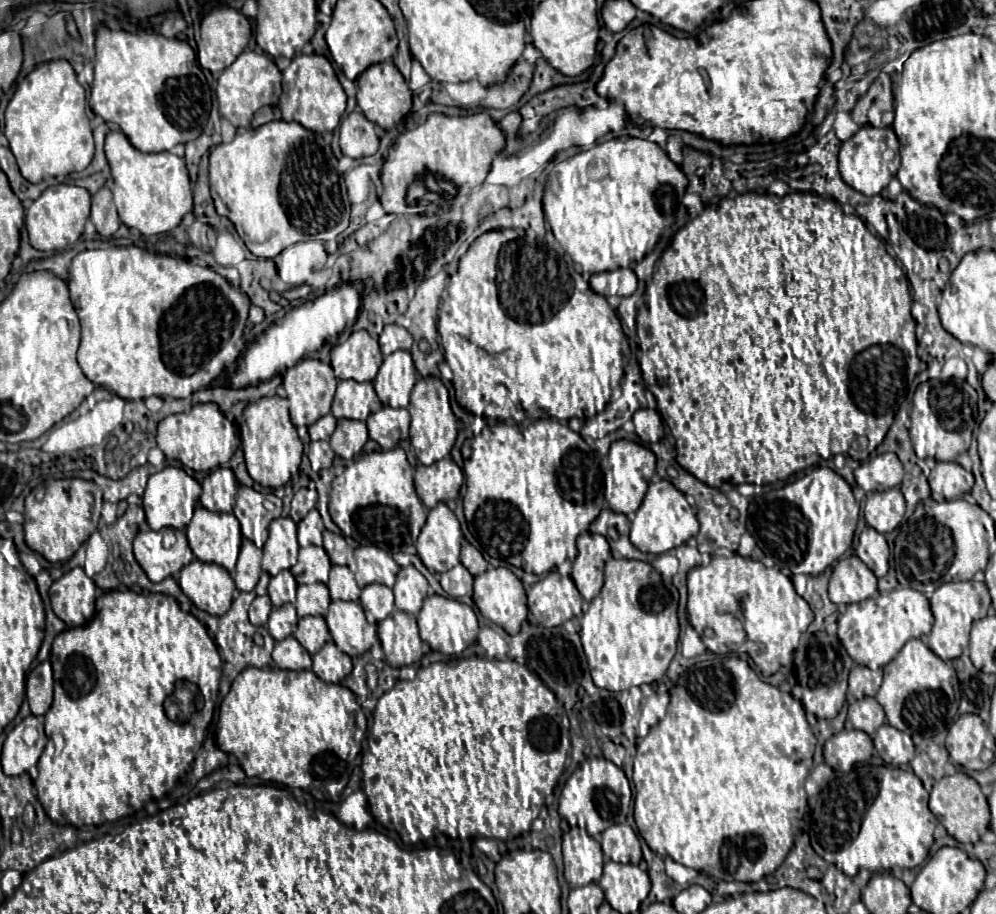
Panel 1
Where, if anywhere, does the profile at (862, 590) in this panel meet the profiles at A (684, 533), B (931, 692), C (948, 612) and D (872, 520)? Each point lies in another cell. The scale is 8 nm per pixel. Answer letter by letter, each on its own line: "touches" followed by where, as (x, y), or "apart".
A: apart
B: apart
C: apart
D: apart

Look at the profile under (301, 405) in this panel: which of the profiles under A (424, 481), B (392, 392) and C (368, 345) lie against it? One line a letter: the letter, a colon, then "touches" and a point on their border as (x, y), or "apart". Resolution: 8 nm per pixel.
A: apart
B: apart
C: touches (333, 371)

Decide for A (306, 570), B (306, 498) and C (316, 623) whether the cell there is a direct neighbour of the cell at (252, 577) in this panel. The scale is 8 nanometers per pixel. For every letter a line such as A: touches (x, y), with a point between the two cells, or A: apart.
A: apart
B: apart
C: apart

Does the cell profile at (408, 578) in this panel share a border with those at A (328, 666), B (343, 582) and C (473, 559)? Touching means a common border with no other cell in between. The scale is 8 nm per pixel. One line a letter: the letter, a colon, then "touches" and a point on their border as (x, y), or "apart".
A: apart
B: apart
C: apart

